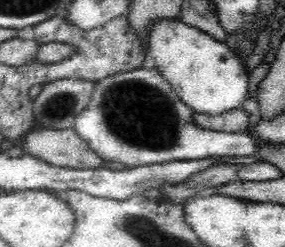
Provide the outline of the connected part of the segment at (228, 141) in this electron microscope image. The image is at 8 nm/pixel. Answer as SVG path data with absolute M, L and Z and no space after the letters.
M153 65L121 71L94 84L87 108L74 120L75 132L107 162L136 167L155 163L240 156L258 156L259 145L248 132L219 132L194 123L199 115L177 96Z

